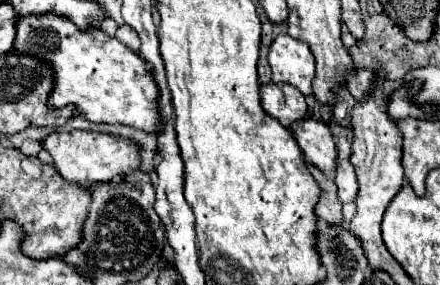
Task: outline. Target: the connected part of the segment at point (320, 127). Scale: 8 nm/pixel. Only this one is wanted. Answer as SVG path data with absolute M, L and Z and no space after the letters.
M304 118L296 124L292 124L294 136L304 152L304 156L318 166L324 174L332 174L338 164L338 148L332 138L330 128L324 122Z

